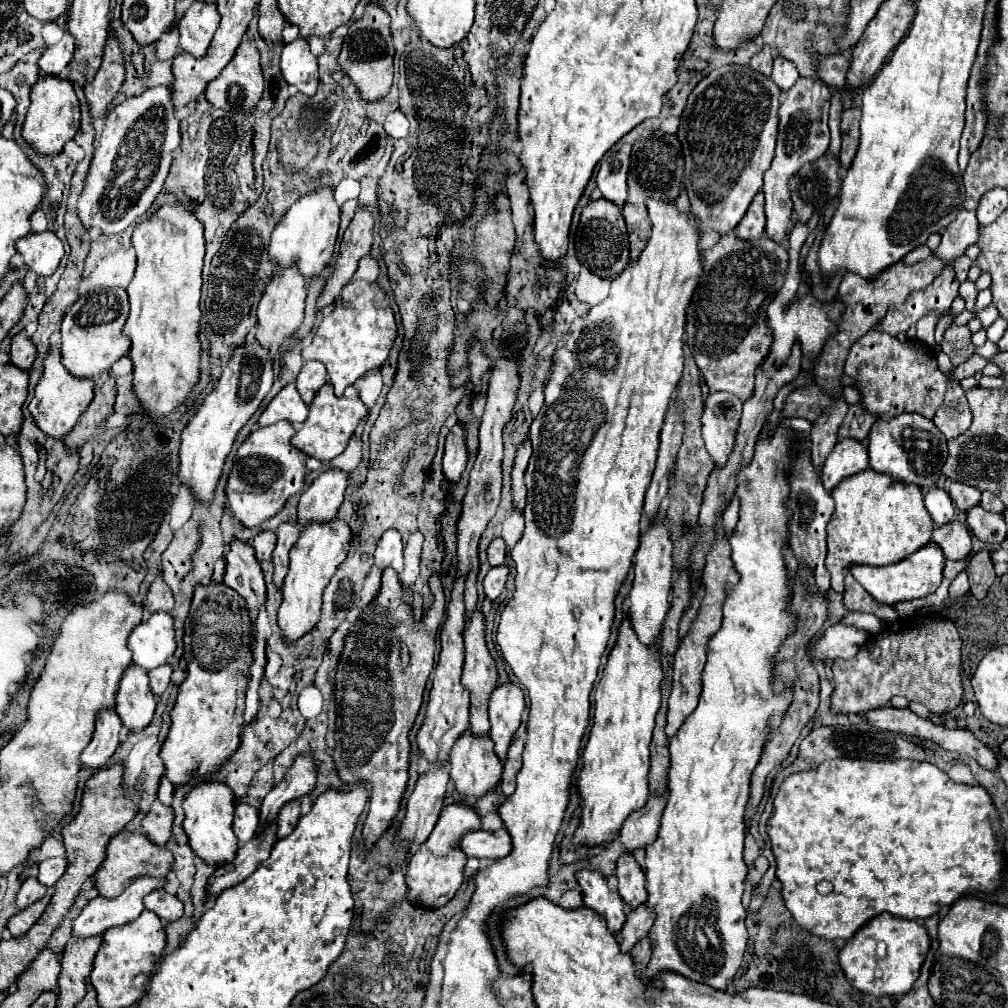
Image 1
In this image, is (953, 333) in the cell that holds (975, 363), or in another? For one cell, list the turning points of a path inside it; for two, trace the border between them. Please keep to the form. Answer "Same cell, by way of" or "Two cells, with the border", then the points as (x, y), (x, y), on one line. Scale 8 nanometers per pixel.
Two cells, with the border (955, 367), (958, 367), (960, 364), (966, 362), (966, 360), (968, 360), (968, 358), (970, 358), (970, 356), (973, 356), (975, 353)

